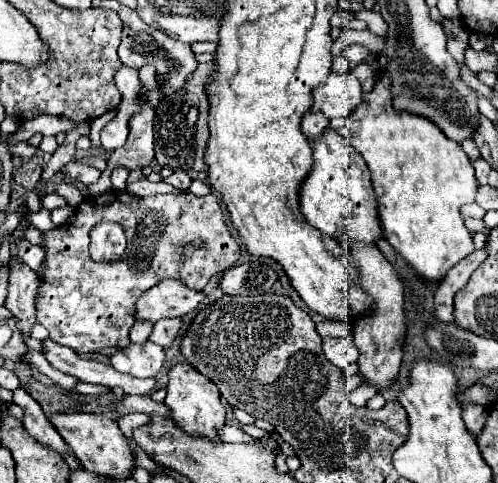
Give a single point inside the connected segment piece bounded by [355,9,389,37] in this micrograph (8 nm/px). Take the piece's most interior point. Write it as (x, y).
(374, 20)

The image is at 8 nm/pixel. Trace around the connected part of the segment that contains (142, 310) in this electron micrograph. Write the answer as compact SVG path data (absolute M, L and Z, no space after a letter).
M165 279L137 299L135 319L155 323L165 317L185 317L203 299L205 299L203 291L189 291L183 283Z

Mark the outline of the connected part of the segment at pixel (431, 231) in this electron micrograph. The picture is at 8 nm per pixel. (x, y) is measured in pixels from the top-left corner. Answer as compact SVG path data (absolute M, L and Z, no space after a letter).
M387 75L375 81L371 93L363 95L361 105L347 117L347 127L353 133L351 147L363 155L371 171L385 239L421 277L439 283L455 263L475 249L459 215L459 207L473 203L477 193L469 157L429 119L397 111Z

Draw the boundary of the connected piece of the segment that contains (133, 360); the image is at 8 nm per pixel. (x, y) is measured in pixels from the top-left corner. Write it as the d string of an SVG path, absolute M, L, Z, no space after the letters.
M151 341L141 345L127 345L121 347L115 355L109 357L111 365L119 373L129 373L133 377L155 377L157 371L165 363L165 351L161 345L155 345Z

